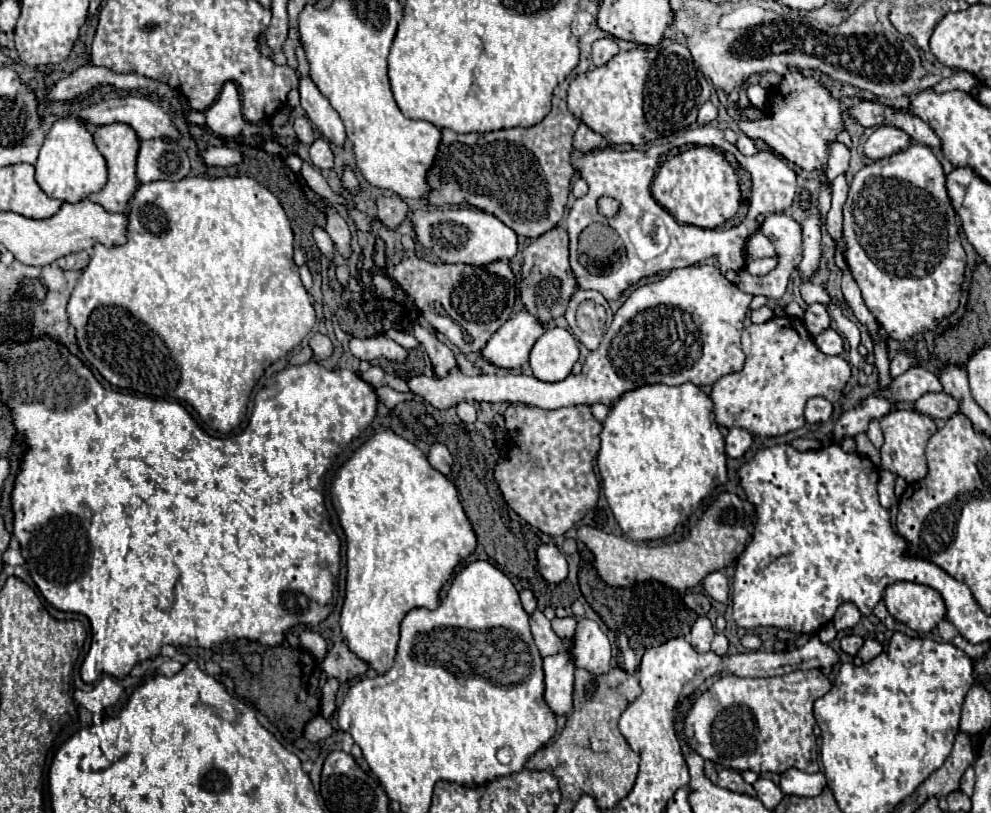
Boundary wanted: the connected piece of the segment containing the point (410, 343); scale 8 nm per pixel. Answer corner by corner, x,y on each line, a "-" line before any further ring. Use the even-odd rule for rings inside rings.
389,329
386,331
386,335
406,349
416,348
420,345
419,341
409,333

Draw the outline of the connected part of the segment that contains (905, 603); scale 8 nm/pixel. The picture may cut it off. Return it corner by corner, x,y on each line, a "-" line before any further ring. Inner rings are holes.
894,582
892,586
886,588
886,596
884,596
886,608
888,612
898,620
908,624
912,630
926,634
930,632
940,620
944,620
946,616
946,606
942,596
930,588
930,586
922,586
922,584
914,584
914,582

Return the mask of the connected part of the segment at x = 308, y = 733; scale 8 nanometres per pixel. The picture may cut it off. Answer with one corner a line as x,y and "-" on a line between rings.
317,715
310,722
304,730
304,738
308,741
316,743
320,740
326,739
334,732
331,724
321,715

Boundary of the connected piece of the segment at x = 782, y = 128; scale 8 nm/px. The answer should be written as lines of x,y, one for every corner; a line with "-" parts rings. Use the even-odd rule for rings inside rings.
788,72
780,86
776,86
776,96
772,98
770,110
762,120
742,120
722,90
717,89
717,95
727,113
736,120
740,132
752,140
764,140
776,154
808,172
822,170
828,160
828,142
836,140
838,130
844,128
838,100
834,100
818,80
804,78
800,72

